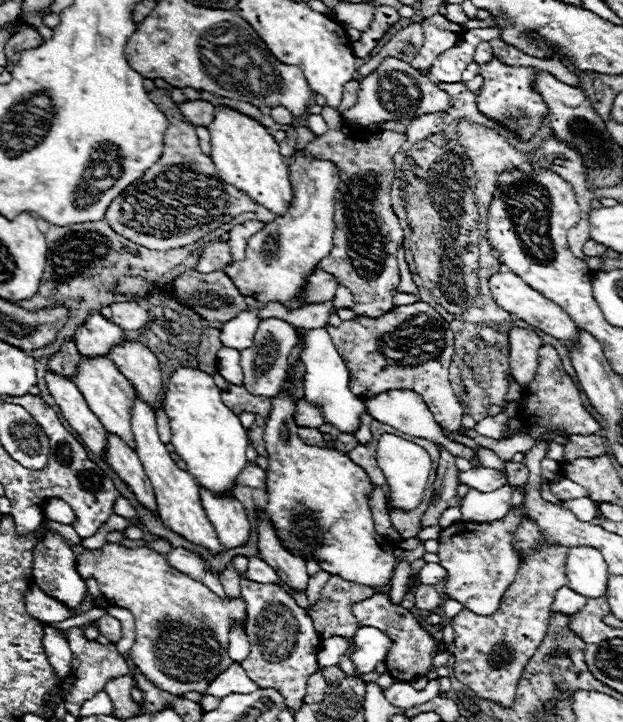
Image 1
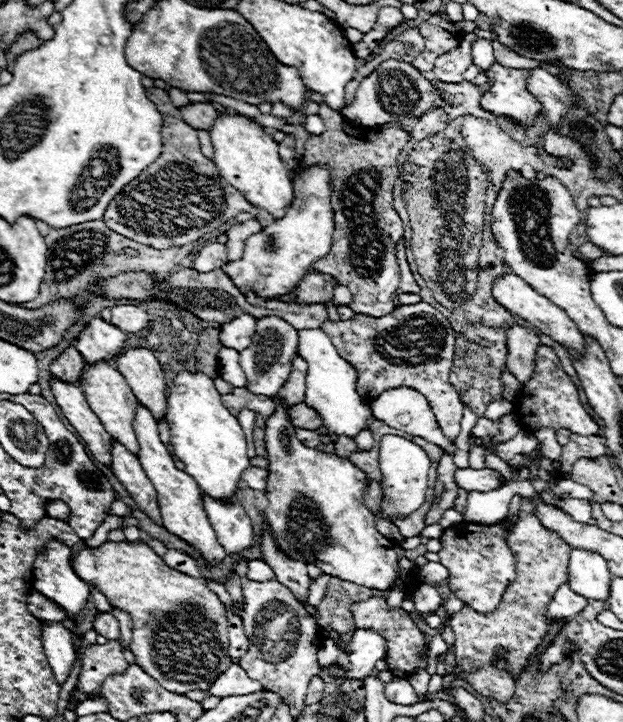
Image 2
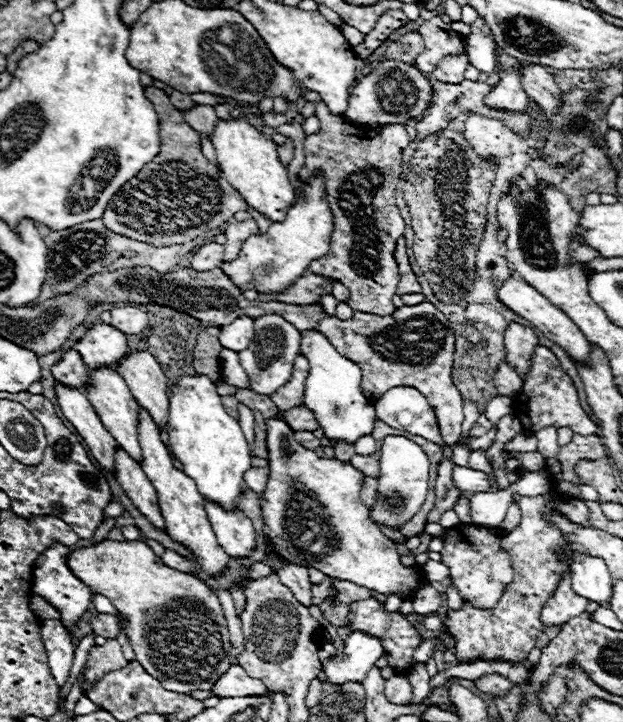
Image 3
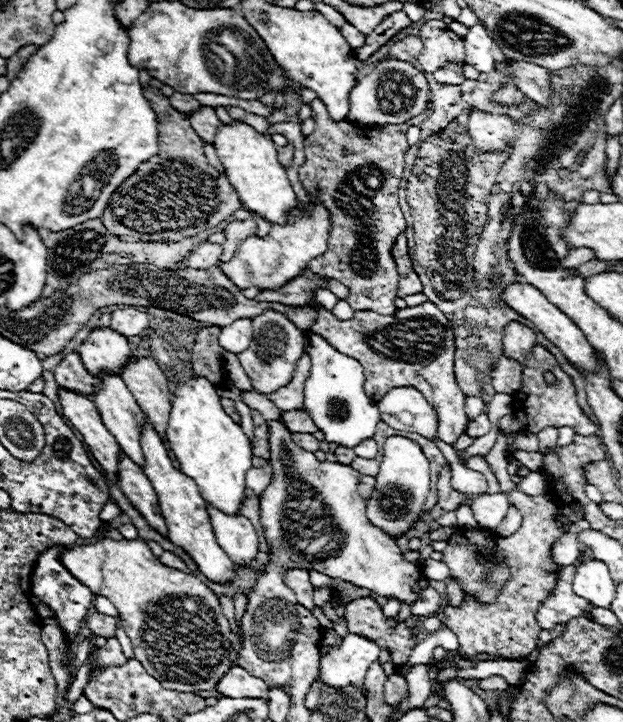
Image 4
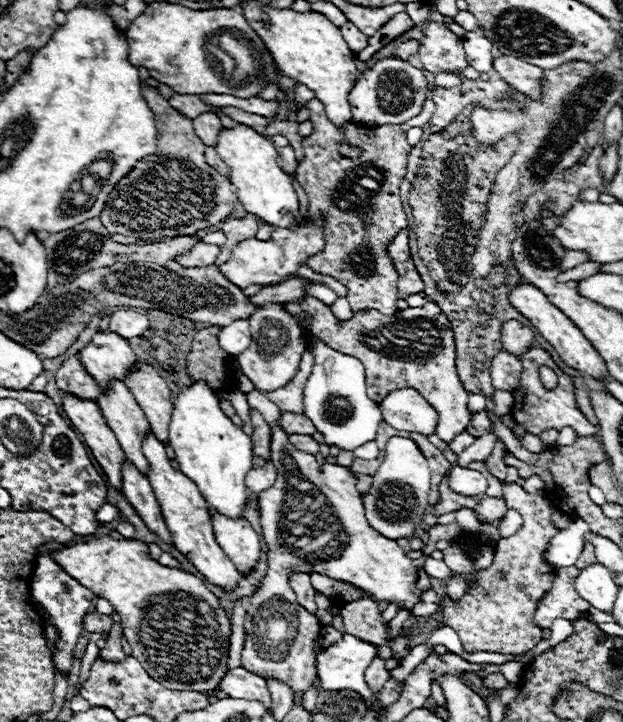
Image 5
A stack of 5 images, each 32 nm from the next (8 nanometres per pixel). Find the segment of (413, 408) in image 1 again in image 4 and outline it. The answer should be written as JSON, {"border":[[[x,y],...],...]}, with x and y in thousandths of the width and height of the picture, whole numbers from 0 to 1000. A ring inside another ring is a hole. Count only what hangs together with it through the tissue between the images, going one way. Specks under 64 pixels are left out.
{"border":[[[626,540],[610,557],[604,557],[604,562],[610,562],[610,579],[636,596],[681,601],[681,607],[700,604],[703,576],[671,540]]]}

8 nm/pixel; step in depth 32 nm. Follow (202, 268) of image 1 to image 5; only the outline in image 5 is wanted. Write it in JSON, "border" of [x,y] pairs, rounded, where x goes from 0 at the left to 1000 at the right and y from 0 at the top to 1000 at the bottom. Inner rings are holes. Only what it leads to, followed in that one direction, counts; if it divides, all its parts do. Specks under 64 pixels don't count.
{"border":[[[315,335],[305,346],[299,346],[295,352],[283,355],[283,363],[295,371],[315,371],[315,368],[337,368],[343,366],[347,355],[350,355],[353,343],[343,338],[331,338],[331,335]]]}

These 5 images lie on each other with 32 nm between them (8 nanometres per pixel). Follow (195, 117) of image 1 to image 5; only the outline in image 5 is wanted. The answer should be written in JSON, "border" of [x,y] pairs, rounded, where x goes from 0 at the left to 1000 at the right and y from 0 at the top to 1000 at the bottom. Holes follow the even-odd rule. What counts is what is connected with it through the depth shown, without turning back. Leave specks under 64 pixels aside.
{"border":[[[324,158],[321,163],[311,163],[308,172],[311,172],[311,180],[315,180],[315,186],[321,188],[321,194],[324,194],[331,202],[347,205],[347,199],[350,199],[350,186],[353,186],[353,180],[356,180],[353,163],[343,161],[343,158]]]}

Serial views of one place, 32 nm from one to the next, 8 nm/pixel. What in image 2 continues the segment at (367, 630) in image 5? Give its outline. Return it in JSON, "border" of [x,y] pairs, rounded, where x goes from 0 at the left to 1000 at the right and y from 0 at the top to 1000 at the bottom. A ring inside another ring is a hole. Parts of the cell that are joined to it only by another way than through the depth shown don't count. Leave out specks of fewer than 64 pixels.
{"border":[[[591,828],[591,831],[578,831],[571,837],[562,839],[565,856],[571,870],[584,870],[584,873],[600,873],[607,875],[613,884],[620,884],[620,917],[623,925],[629,928],[632,936],[639,939],[655,939],[661,931],[668,931],[668,925],[684,925],[684,914],[674,914],[668,906],[674,903],[674,898],[684,892],[681,878],[668,870],[668,864],[658,859],[658,853],[648,845],[623,845],[620,831],[616,828]]]}

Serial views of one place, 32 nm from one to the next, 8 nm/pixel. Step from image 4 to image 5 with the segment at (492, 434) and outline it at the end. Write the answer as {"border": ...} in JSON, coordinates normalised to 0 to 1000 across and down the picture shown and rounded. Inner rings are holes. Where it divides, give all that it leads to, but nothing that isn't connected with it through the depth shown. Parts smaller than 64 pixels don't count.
{"border":[[[783,598],[783,601],[777,601],[777,604],[770,604],[770,607],[764,607],[761,609],[761,615],[754,618],[754,623],[751,626],[742,626],[738,632],[735,632],[735,643],[742,645],[742,648],[748,648],[754,640],[780,640],[783,637],[783,632],[790,629],[790,623],[793,623],[793,615],[796,615],[796,604],[790,601],[790,598]]]}

